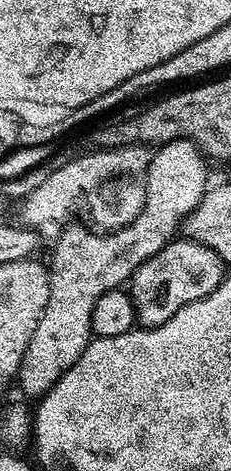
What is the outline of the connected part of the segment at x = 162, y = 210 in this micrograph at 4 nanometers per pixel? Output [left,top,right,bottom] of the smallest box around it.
[17,138,209,400]

